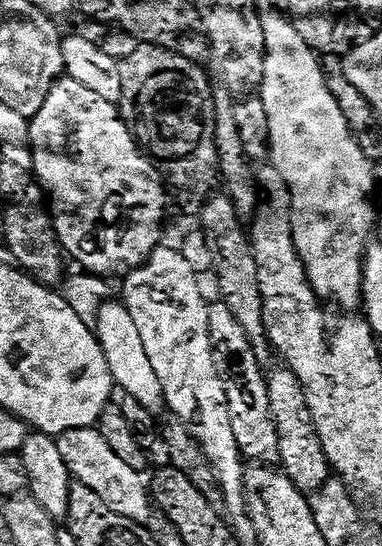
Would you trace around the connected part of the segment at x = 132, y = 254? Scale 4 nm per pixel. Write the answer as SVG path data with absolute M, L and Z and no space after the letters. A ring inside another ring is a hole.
M64 75L51 88L41 111L30 118L30 123L31 154L35 160L33 173L46 194L51 220L64 254L84 265L82 268L88 274L123 275L145 265L153 250L160 248L163 239L163 212L167 209L168 194L158 168L127 130L117 106Z

